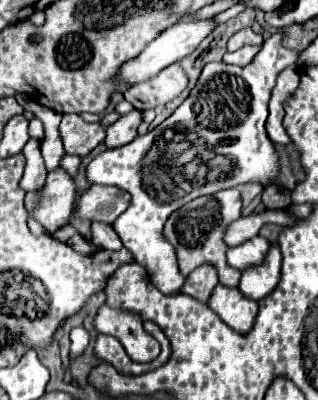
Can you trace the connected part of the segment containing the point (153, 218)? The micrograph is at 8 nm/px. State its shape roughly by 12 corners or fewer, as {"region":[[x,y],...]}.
{"region":[[298,53],[208,63],[158,127],[86,167],[130,193],[112,223],[164,295],[186,283],[162,229],[184,203],[268,185],[268,99]]}

